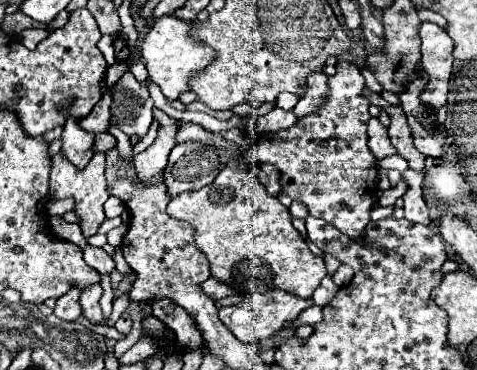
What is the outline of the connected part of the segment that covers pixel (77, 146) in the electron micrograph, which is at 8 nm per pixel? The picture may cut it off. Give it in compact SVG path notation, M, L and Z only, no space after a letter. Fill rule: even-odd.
M69 117L63 125L63 135L61 135L61 141L63 141L63 153L67 155L67 159L83 169L91 157L93 157L93 141L95 141L95 133L89 133L85 129L81 129L79 125L79 119L75 117Z

